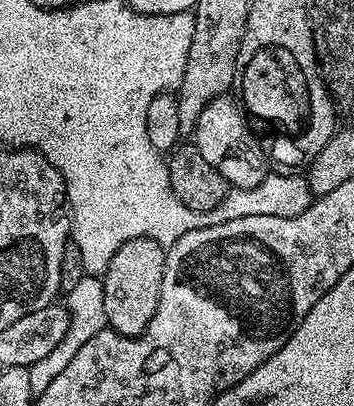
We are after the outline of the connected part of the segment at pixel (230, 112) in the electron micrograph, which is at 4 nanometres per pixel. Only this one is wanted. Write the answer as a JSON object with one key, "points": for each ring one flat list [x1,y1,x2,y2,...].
{"points":[[230,94,217,97,201,109,201,117,197,117,197,125,193,132,195,148,225,177,231,187,249,189,253,185,261,185,261,181,269,174,269,160,263,150,258,135,247,125,244,108]]}

